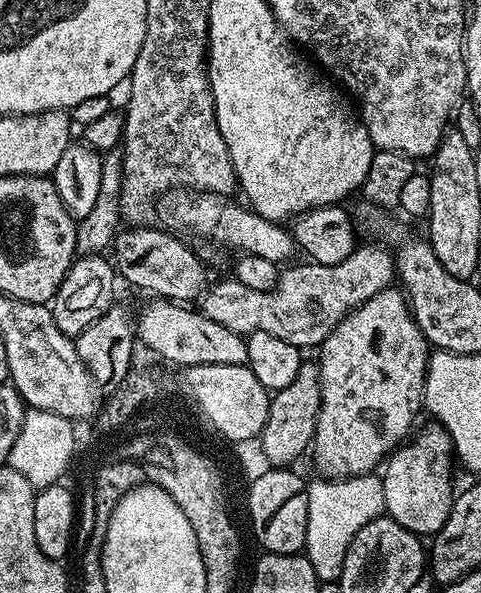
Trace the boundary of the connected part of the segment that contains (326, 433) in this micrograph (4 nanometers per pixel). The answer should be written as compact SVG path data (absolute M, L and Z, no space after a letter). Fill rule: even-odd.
M390 285L349 311L321 342L319 354L321 404L311 444L316 474L326 479L349 479L353 475L376 472L387 456L406 442L405 434L412 429L417 414L423 411L425 370L429 368L431 344L413 320L413 310L404 290Z

